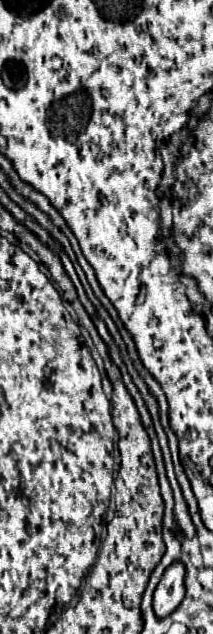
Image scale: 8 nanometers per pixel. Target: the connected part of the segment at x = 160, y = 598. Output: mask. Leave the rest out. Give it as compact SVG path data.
M181 562L169 566L155 590L153 596L153 612L157 618L169 616L185 598L185 586L183 586L185 566Z

